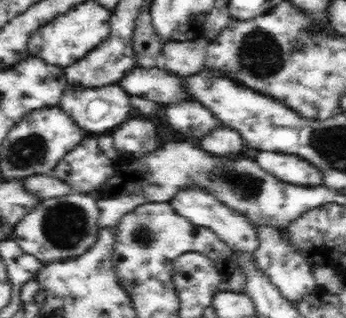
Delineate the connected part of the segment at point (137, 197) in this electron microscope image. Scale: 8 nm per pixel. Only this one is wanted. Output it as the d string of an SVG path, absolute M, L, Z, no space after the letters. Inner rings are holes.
M142 193L126 194L117 196L117 198L99 198L96 200L99 210L101 210L101 218L99 218L99 227L112 228L137 206L145 204L148 199L143 197Z

